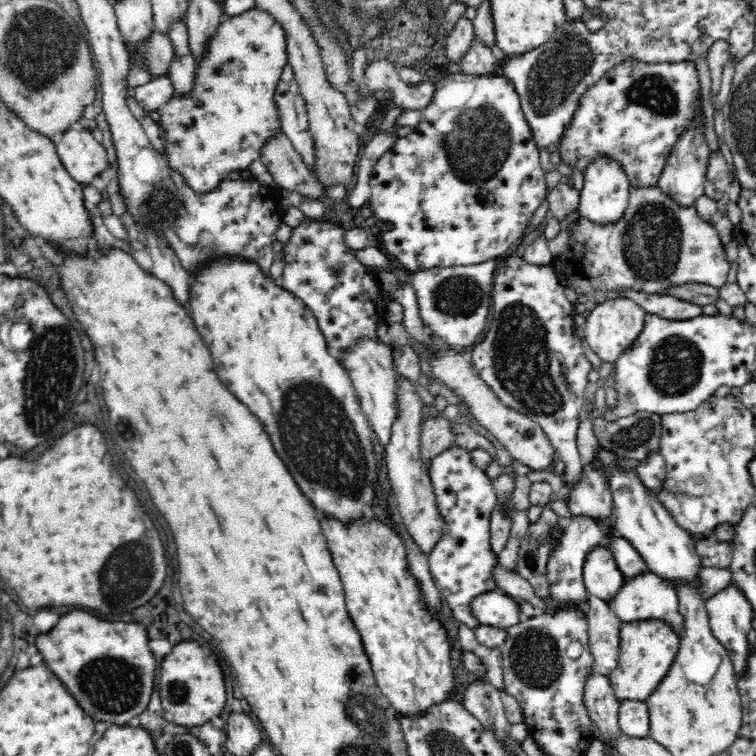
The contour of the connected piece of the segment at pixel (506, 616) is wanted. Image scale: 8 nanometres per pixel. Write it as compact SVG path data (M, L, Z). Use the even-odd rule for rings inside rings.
M499 590L474 597L471 602L471 613L480 625L504 630L520 623L518 601Z

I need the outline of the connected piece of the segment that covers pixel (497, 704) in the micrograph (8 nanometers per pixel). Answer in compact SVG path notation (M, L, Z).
M487 680L469 683L464 693L463 705L484 727L496 733L498 741L505 743L510 738L511 724L504 715L500 691Z

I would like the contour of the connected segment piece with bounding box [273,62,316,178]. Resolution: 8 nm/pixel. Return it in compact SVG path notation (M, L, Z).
M289 62L283 69L273 99L277 106L281 131L291 141L296 153L300 154L302 162L316 178L316 173L312 169L316 164L316 150L310 125L308 125L306 103Z

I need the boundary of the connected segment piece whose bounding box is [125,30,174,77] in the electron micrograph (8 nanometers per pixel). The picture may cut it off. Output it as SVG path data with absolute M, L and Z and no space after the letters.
M153 30L153 34L142 40L138 48L131 48L129 44L125 46L130 60L138 59L142 65L147 66L152 76L168 75L170 64L174 60L174 45L168 35Z

